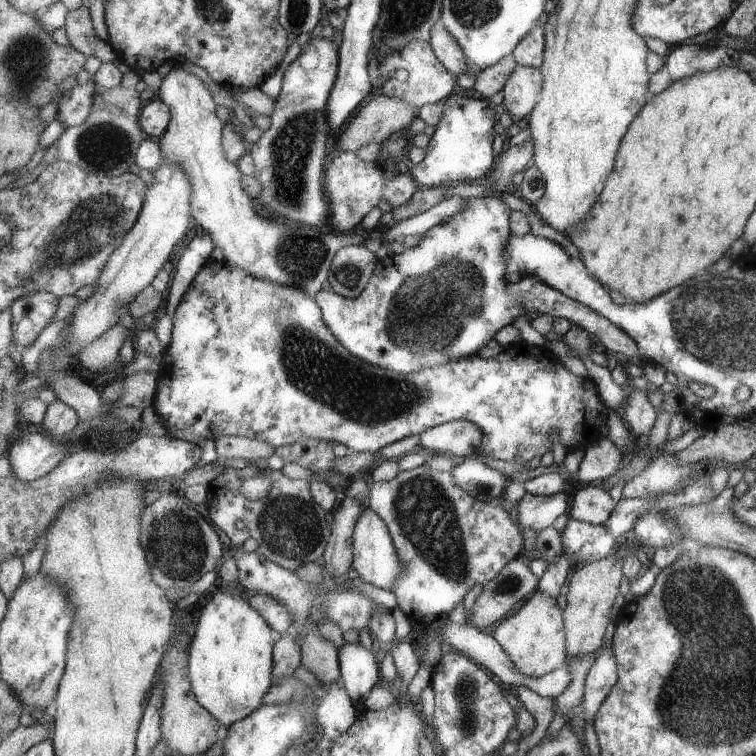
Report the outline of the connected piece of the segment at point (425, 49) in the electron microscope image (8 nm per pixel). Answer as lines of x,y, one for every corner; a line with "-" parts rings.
417,41
407,44
407,46
400,48
400,51
391,51
385,56
384,61
379,64
379,79
382,86
382,93
388,97
395,97
411,104
416,109
423,108
428,104
437,104
445,101
454,92
459,90
457,86
457,75
451,72
441,61
440,57
436,55
430,41

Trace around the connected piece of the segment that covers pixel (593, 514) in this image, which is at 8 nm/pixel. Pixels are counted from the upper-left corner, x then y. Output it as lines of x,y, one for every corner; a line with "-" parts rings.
581,487
572,499
570,516
578,521
605,524
617,505
611,494
601,487

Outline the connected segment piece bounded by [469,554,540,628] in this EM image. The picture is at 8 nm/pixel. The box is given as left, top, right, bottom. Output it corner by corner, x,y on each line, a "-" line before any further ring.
521,554
515,560
512,560
511,563
507,564
504,570
501,571
495,579
484,585
483,592
479,595
479,598
477,598
472,608
472,614
469,615
469,622
471,622
473,626
485,628
485,626
503,622
505,618
508,618
509,614
517,608
517,604
519,604
521,600
527,600
529,594
534,594
539,590
540,578
533,575
529,564
531,564
531,559

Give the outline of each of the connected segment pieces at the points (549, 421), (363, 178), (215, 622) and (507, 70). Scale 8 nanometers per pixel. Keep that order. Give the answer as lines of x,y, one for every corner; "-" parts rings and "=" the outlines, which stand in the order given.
211,259
205,266
201,267
199,274
195,276
193,284
183,296
173,317
172,338
165,349
163,358
161,358
162,370
158,378
158,389
153,408
167,428
166,433
180,441
192,443
195,438
208,438
215,441
223,435
235,435
271,443
277,448
295,444
303,439
321,439
340,442
346,445
350,452
369,451
376,454
383,446
389,446
397,440
405,440
410,435
422,435
429,429
449,421
471,421
485,434
482,450
479,450
478,454
498,460
507,460
507,462
525,464
525,462
533,460
535,456
543,456
543,454
551,452
553,450
551,441
557,438
568,451
573,452
580,449
586,452
595,440
601,438
600,430
608,426
608,418
612,410
603,404
597,386
588,376
577,376
571,370
567,370
559,358
554,353
552,354
546,346
536,347
521,340
505,347
504,351
497,354
496,357
485,358
477,355
442,367
422,368
420,371
412,373
390,371
358,359
344,344
341,344
341,341
325,324
320,304
317,304
316,298
311,296
310,292
255,276
252,272
234,267
224,259
221,261
=
341,152
340,155
329,161
324,172
324,191
330,200
332,219
327,224
327,229
337,233
359,230
359,224
367,216
367,212
371,212
373,208
381,208
384,205
383,198
388,201
387,206
397,208
411,201
414,194
421,187
412,175
406,174
403,170
399,170
399,174
391,180
385,176
385,173
382,164
374,163
374,161
362,161
355,153
=
223,588
199,610
194,637
189,649
190,679
197,700
223,726
233,728
264,705
265,695
273,685
274,648
282,634
275,630
265,617
252,607
247,592
234,593
=
513,53
507,55
495,66
486,68
483,72
479,73
474,86
474,92
478,96
488,99
489,96
493,96
493,94
497,94
501,90
503,91
511,73
518,65

